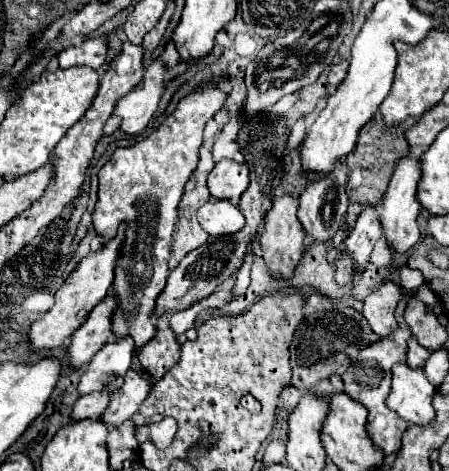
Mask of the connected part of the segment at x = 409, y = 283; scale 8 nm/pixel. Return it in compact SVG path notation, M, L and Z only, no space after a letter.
M402 268L400 270L400 286L406 288L406 290L416 290L418 286L424 284L424 278L418 270L412 270L412 268Z

